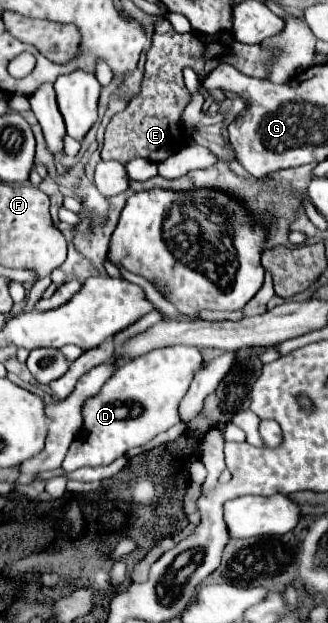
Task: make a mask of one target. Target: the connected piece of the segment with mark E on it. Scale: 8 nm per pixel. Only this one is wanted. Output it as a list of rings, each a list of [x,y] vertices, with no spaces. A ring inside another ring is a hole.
[[[164,19],[156,25],[156,31],[158,33],[146,55],[146,73],[142,81],[142,91],[130,99],[124,111],[116,113],[110,119],[106,127],[102,159],[114,159],[126,165],[134,157],[144,157],[154,163],[160,163],[182,147],[184,139],[182,139],[182,129],[178,125],[178,119],[186,103],[190,101],[190,93],[182,77],[184,67],[192,67],[196,71],[200,79],[200,93],[204,98],[209,96],[203,86],[204,79],[218,63],[232,63],[234,67],[238,67],[240,71],[246,71],[252,77],[266,79],[266,67],[268,67],[270,55],[262,51],[260,45],[238,43],[230,31],[220,31],[213,35],[200,33],[182,35],[182,33],[176,33],[172,25]]]

